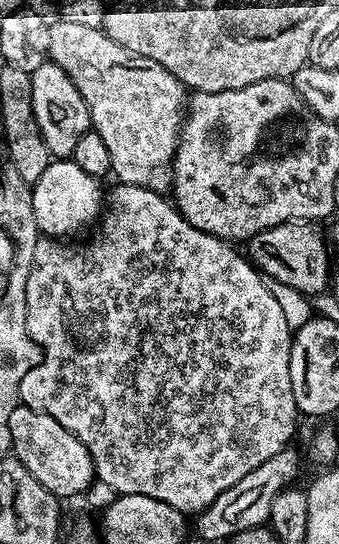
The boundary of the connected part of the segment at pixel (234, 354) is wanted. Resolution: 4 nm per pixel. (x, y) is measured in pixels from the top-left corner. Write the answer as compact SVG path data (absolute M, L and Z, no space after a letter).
M116 182L113 185L112 193L109 196L107 193L106 199L103 201L102 215L98 220L100 233L93 238L92 244L86 245L85 248L67 248L64 245L67 243L61 242L59 239L41 238L34 249L33 268L30 270L30 278L26 282L26 326L28 327L30 338L40 347L42 355L40 361L26 374L26 378L22 378L20 404L30 410L50 414L50 418L54 418L54 422L66 426L66 430L70 430L70 434L74 434L74 438L78 438L78 442L82 442L82 446L86 446L86 450L91 454L92 464L96 467L95 479L106 482L119 495L142 494L146 498L158 498L158 502L166 502L166 506L174 506L182 513L199 514L203 508L208 508L214 502L214 498L218 498L218 494L222 494L222 490L230 490L230 486L234 486L234 482L242 482L242 478L246 478L246 474L250 474L250 470L262 466L262 462L266 462L266 458L274 458L274 454L278 454L278 450L289 447L293 443L292 435L296 432L296 419L298 419L296 403L294 402L294 390L290 386L290 350L292 349L294 332L293 329L289 328L286 317L282 315L282 306L278 306L278 301L274 299L274 294L270 294L268 280L257 269L252 267L252 263L248 261L247 256L241 254L237 249L236 253L232 249L235 247L229 241L221 240L218 236L211 236L209 232L203 232L195 228L180 213L175 203L159 192L134 186L133 184Z

